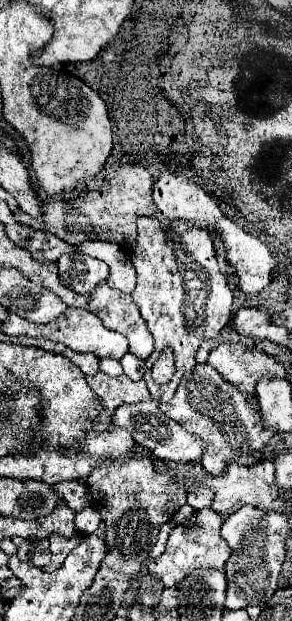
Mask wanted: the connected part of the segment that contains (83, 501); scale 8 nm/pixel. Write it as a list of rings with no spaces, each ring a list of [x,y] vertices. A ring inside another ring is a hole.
[[[68,481],[68,483],[58,483],[56,485],[58,495],[68,503],[68,507],[72,511],[82,511],[86,507],[90,507],[92,497],[90,497],[90,489],[86,483],[80,481]]]

